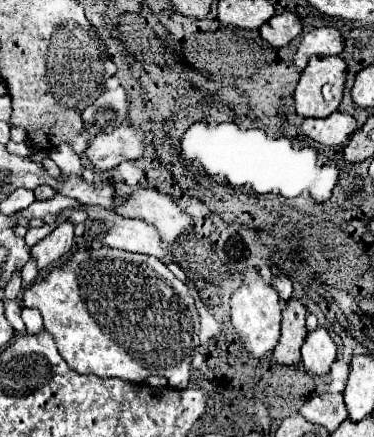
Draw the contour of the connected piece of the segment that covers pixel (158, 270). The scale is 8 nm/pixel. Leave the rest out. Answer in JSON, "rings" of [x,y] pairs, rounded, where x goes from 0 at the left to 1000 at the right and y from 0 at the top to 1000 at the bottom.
{"rings":[[[291,565],[206,574],[184,597],[142,611],[110,643],[67,661],[61,698],[110,712],[120,753],[195,849],[313,863],[350,876],[377,876],[398,858],[430,858],[468,890],[500,886],[511,822],[532,789],[532,716],[505,657],[425,593]]]}

